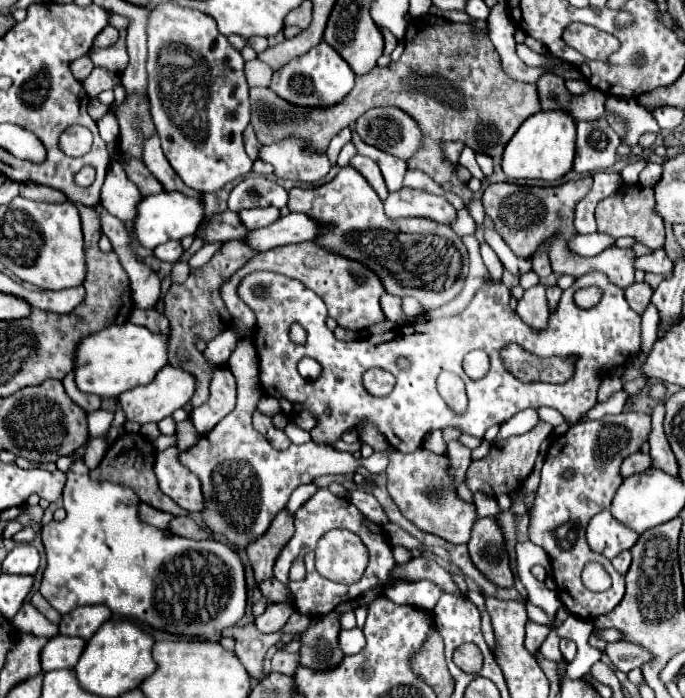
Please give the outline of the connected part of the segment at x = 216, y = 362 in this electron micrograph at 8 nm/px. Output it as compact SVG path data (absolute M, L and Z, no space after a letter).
M233 330L221 332L221 336L215 336L215 338L207 344L207 348L205 348L205 352L203 352L205 360L207 360L211 366L225 366L227 360L229 360L229 356L231 356L231 352L233 352L233 348L235 348L235 342L237 342L237 340L239 340L239 336L237 336Z

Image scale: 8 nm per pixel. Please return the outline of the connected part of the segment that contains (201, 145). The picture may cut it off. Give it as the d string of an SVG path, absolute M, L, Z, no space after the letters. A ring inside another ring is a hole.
M159 4L149 14L149 60L147 94L151 100L151 116L161 138L163 152L181 176L181 180L199 192L215 192L227 182L245 176L253 160L243 148L241 132L249 124L249 86L243 76L243 58L227 38L221 34L211 16L193 8L181 8L177 4Z

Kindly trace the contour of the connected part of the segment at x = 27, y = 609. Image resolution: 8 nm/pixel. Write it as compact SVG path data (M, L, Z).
M25 602L11 622L17 630L27 632L27 634L45 636L45 638L53 638L59 634L59 628L55 624L51 624L31 602Z

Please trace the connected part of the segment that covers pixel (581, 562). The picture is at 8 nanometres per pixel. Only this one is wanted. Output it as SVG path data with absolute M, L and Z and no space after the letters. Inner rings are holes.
M621 412L617 416L605 416L601 420L571 426L567 434L557 436L551 442L551 448L547 452L541 470L541 484L533 508L529 512L529 540L547 552L551 560L553 580L557 584L557 596L563 602L563 606L583 620L593 620L601 614L611 612L625 594L625 578L611 566L611 562L605 556L589 550L585 540L585 526L593 514L611 506L613 494L621 484L621 462L633 452L637 452L643 446L643 442L649 440L649 432L649 414ZM565 470L575 472L571 480L561 478ZM589 562L597 562L609 572L613 580L613 586L609 590L593 592L583 586L581 570Z

